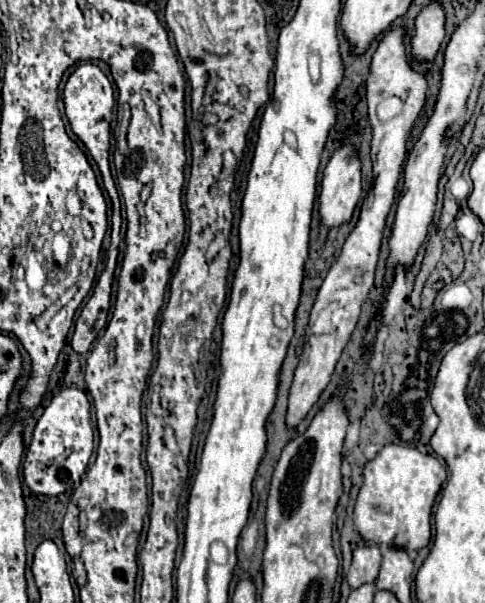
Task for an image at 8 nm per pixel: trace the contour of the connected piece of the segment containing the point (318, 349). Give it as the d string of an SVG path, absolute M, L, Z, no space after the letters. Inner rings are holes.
M396 25L392 27L380 41L376 53L372 55L370 73L366 81L366 99L368 99L368 119L372 125L372 163L374 163L374 185L368 191L360 219L352 233L348 235L336 263L330 267L316 303L310 311L310 325L306 331L306 343L300 355L300 363L294 373L294 381L290 387L288 397L288 413L286 413L286 427L294 429L312 409L312 405L318 401L324 387L330 383L330 377L334 373L336 361L346 347L360 311L362 303L368 297L372 285L374 285L374 271L378 263L378 253L382 245L382 231L386 225L388 211L394 203L396 183L400 177L400 169L406 159L406 137L424 107L426 101L426 89L428 81L422 73L414 71L404 45L406 27Z

